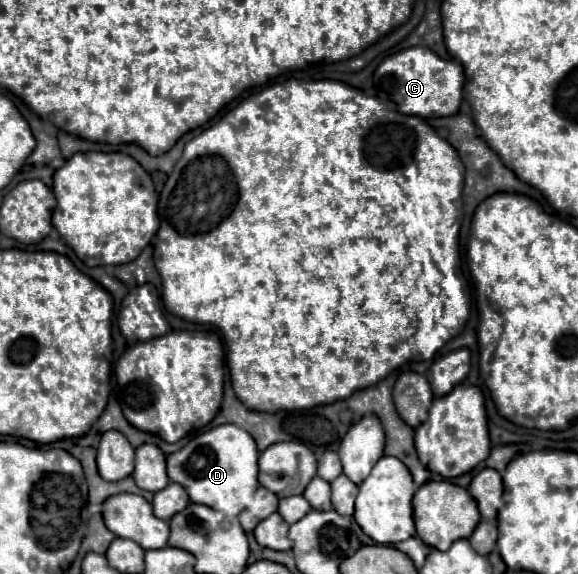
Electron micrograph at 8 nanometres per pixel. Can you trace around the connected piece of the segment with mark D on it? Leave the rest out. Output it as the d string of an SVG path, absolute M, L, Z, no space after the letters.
M218 425L168 455L168 475L188 491L192 503L214 507L226 515L240 515L258 489L258 455L254 437L248 431L234 425Z

